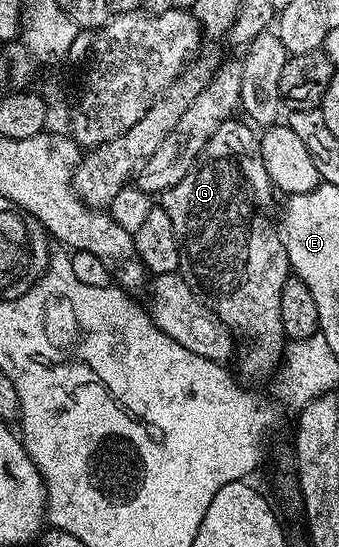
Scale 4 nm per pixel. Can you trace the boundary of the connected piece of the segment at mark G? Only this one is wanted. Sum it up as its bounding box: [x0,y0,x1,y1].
[160,117,292,378]

